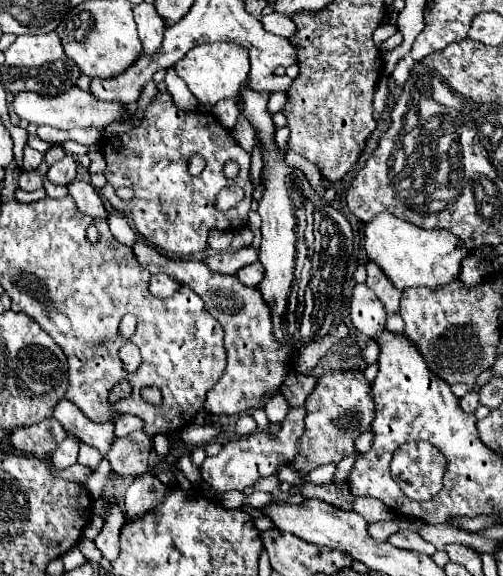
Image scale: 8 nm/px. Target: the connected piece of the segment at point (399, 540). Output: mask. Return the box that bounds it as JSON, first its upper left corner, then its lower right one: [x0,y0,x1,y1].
[389,529,437,555]

